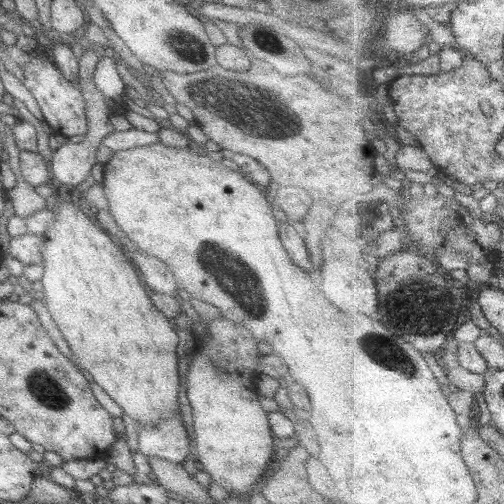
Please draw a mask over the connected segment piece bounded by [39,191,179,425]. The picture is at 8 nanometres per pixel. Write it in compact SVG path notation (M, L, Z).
M61 191L49 201L48 207L54 220L42 235L43 271L39 287L44 293L46 310L77 360L75 364L87 370L91 380L95 380L103 392L113 398L113 402L117 402L123 414L139 425L155 425L161 419L173 417L173 411L179 410L179 370L176 358L178 340L172 320L163 316L151 303L147 287L126 256L123 244L92 221L92 216L76 196Z

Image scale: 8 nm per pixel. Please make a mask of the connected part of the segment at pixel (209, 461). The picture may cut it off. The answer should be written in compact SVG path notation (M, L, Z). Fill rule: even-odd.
M224 317L215 318L208 322L208 326L205 324L205 330L209 340L197 339L193 364L187 366L185 376L189 380L185 386L191 404L196 460L217 486L246 497L246 492L251 494L256 490L255 484L271 460L271 441L275 437L254 388L260 354L255 338L241 323Z

